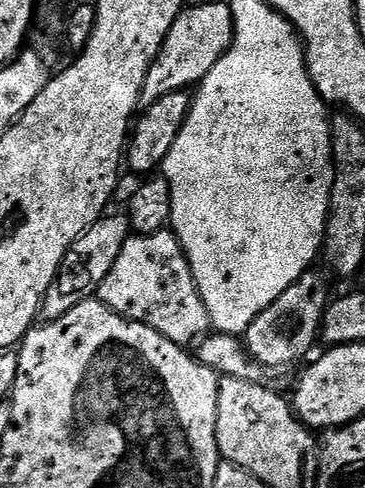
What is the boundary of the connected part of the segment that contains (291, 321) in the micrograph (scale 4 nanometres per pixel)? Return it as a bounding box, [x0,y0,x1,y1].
[245,269,333,369]

